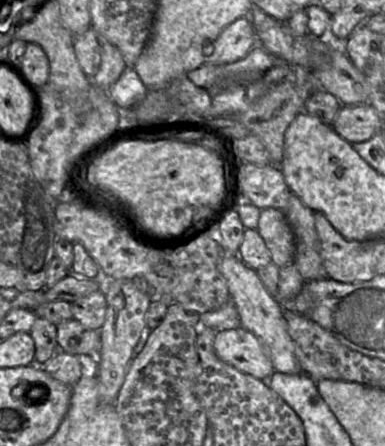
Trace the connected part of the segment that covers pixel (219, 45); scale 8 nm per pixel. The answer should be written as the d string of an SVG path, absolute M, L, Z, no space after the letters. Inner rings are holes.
M242 17L226 26L213 43L205 43L206 63L233 63L257 46L257 37L249 17Z

